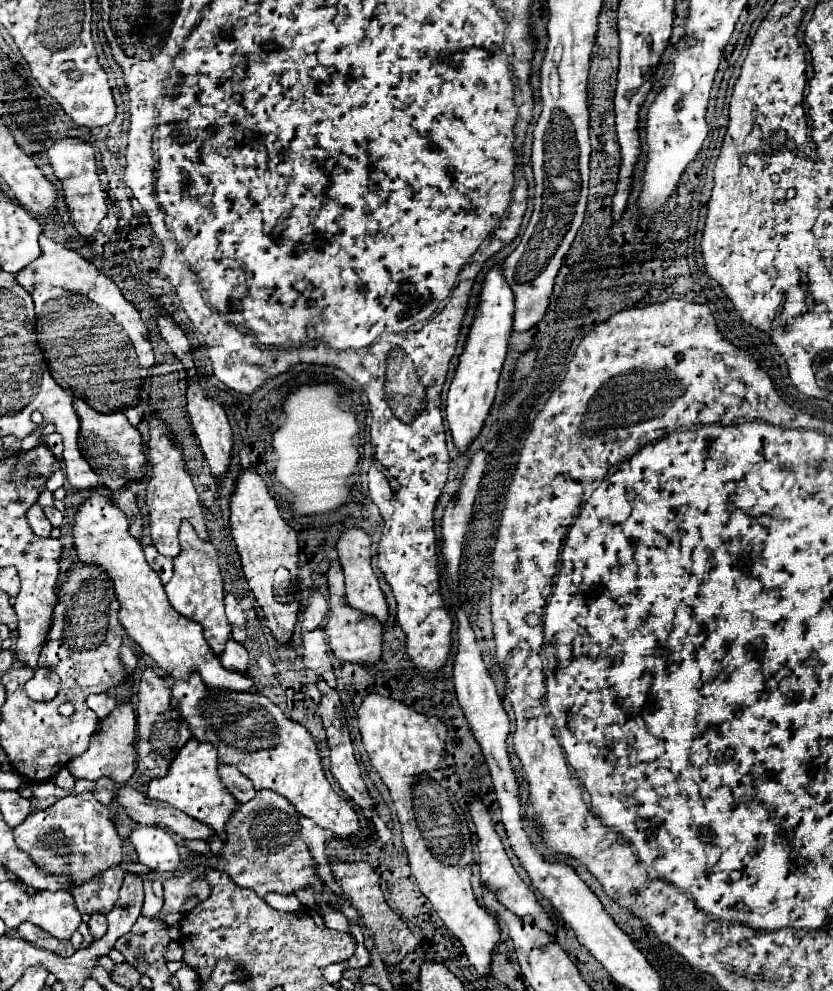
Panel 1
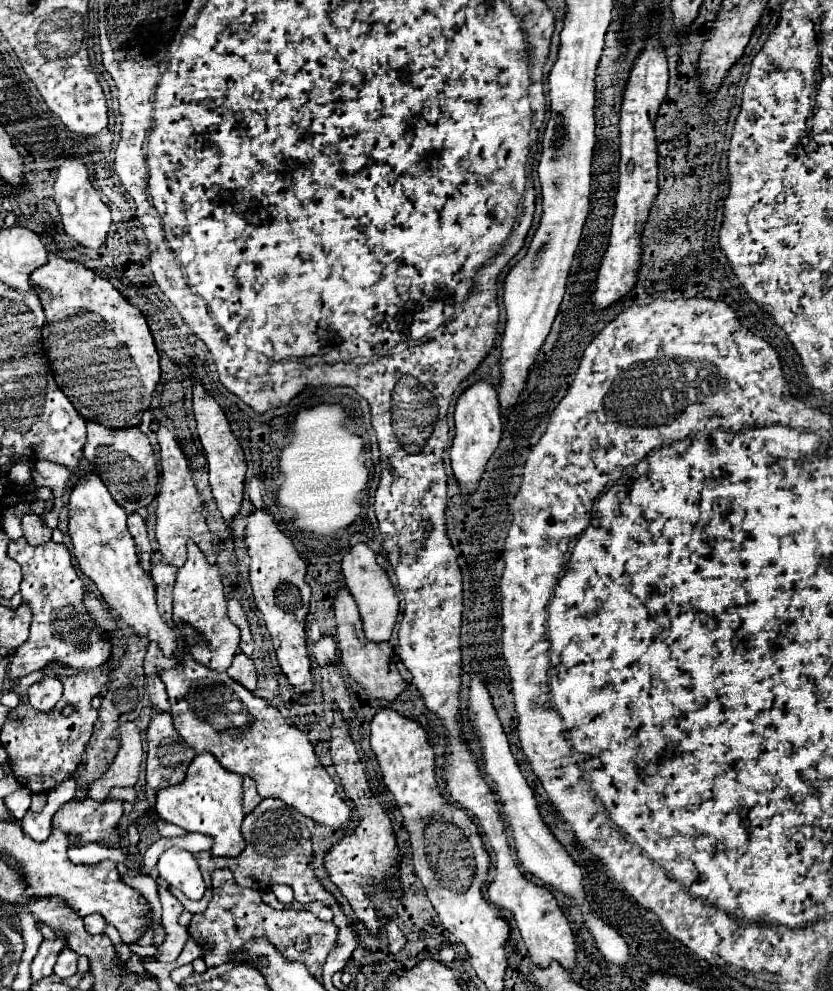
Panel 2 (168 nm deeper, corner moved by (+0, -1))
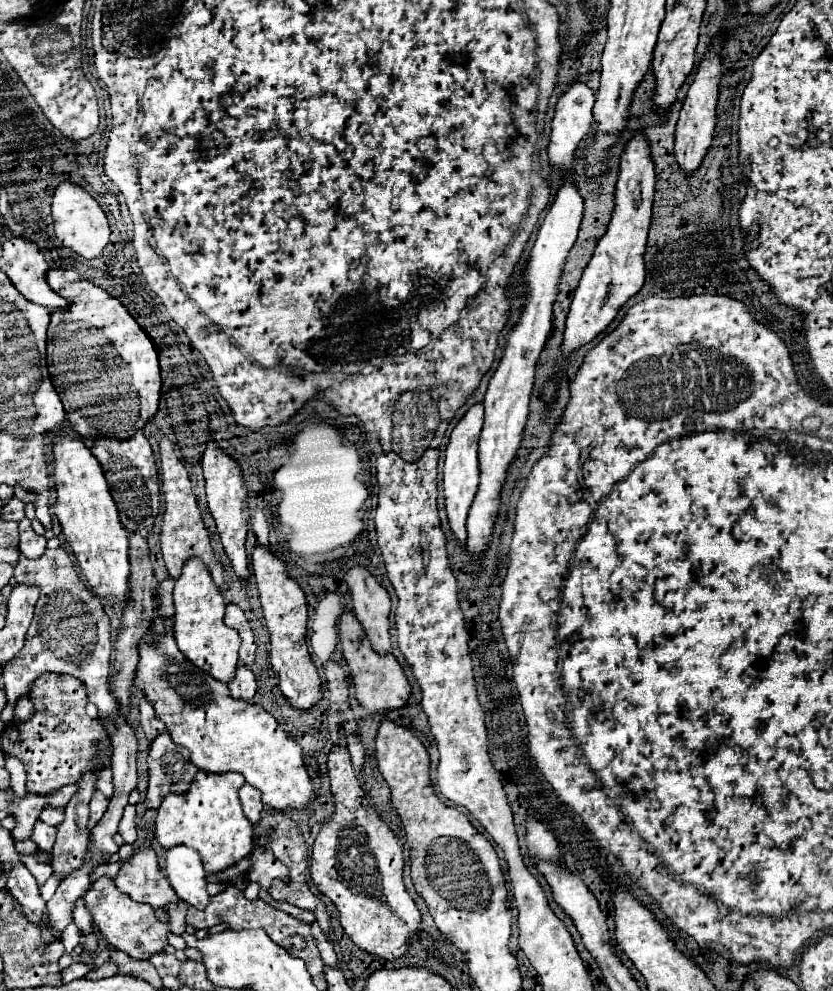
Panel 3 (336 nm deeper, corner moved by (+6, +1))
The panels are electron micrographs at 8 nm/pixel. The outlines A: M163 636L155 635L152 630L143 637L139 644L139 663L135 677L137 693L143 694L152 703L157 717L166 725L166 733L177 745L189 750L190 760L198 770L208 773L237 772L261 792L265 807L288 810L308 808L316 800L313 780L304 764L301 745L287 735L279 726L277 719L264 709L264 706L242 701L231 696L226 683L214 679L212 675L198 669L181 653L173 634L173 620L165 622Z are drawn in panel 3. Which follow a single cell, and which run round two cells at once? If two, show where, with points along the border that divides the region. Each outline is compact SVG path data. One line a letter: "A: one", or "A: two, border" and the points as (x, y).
A: one

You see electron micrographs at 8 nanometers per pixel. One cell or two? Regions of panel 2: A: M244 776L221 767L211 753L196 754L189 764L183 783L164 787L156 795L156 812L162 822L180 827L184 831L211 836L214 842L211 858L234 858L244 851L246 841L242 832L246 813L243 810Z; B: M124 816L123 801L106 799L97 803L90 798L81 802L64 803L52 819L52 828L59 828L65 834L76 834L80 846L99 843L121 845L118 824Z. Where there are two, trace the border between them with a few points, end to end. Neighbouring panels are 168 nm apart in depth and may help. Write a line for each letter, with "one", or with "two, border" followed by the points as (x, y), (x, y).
A: one
B: one

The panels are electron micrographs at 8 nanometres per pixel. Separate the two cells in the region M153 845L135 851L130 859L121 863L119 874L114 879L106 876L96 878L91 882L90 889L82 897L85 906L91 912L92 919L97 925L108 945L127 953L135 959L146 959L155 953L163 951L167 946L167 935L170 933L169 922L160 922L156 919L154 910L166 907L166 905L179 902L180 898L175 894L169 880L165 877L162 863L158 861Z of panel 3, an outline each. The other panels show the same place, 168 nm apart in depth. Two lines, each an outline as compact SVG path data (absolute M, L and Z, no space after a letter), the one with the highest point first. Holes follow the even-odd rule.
M153 845L137 850L130 859L121 863L119 874L114 878L121 892L133 901L151 905L153 910L180 900L157 858Z
M106 876L96 878L82 899L91 912L95 925L111 947L135 959L146 960L166 948L167 935L170 933L169 922L160 922L156 919L151 905L133 901L129 895L121 892L115 885L114 879Z

